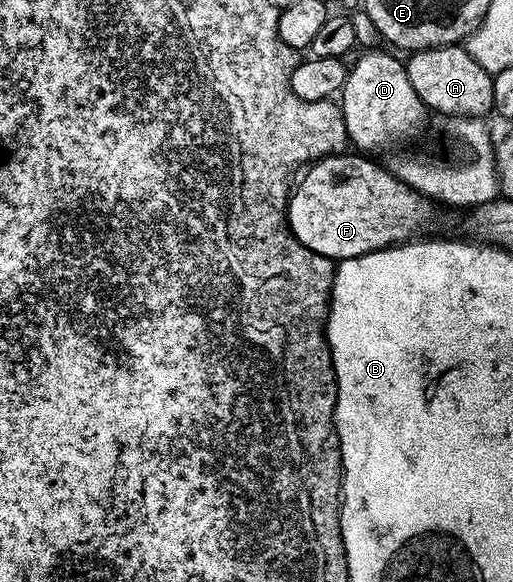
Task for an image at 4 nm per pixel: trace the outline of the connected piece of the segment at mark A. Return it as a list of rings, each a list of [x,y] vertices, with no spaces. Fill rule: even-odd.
[[[464,44],[418,49],[405,61],[407,79],[426,110],[447,113],[451,119],[481,119],[493,113],[493,74],[479,67]]]

